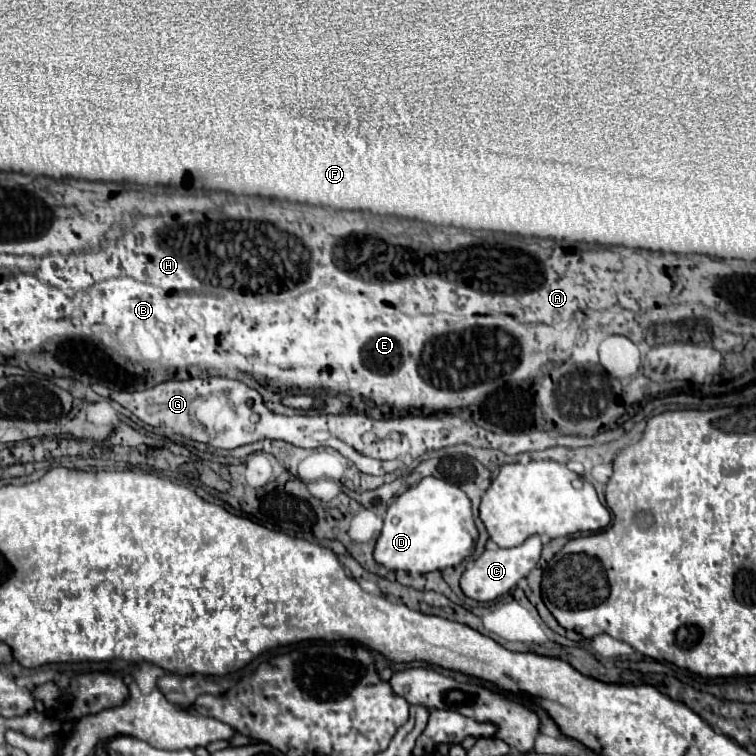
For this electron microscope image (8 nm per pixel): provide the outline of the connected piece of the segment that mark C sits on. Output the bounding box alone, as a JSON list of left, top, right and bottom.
[460,536,542,602]

